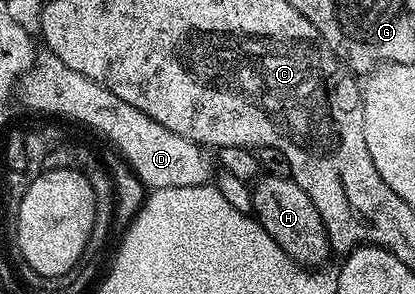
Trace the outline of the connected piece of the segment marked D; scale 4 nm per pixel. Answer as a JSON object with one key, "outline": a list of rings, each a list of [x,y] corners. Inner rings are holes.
{"outline":[[[43,53],[36,58],[21,80],[17,99],[18,95],[31,111],[60,115],[63,119],[72,119],[75,123],[84,123],[100,131],[119,150],[121,158],[134,169],[144,188],[160,191],[174,187],[201,187],[212,182],[213,155],[208,148],[165,129],[165,125],[157,125],[153,117],[129,105],[129,101],[121,101],[117,93],[85,77],[85,73],[69,69],[69,65],[65,65],[65,61],[56,55]]]}

